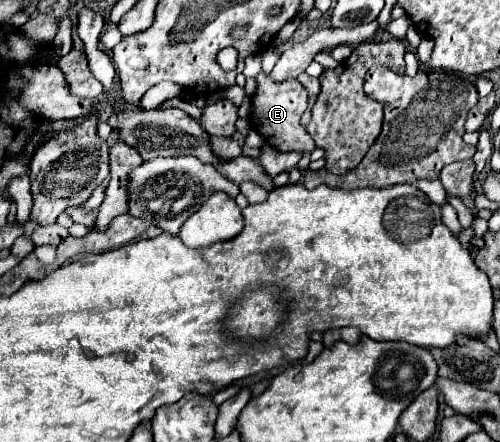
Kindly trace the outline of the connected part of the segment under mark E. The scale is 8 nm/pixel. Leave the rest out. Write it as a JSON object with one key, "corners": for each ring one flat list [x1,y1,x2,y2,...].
{"corners":[[261,72,257,76,257,90,251,96,251,112,249,112,249,124,255,132,259,132,269,146,273,146,279,152,291,152,291,150,303,150,311,152,315,150,315,144,307,130,301,126,301,116,307,110,307,90,297,78,287,78,283,82,275,82,269,74]]}

